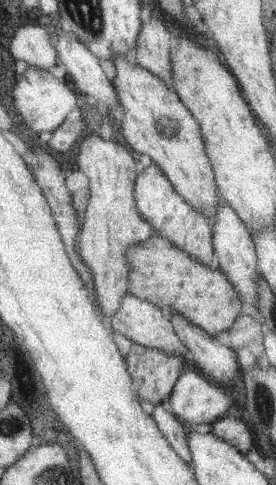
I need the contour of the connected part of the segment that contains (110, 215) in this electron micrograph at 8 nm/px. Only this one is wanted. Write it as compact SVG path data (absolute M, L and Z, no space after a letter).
M100 135L84 137L78 143L76 165L88 179L90 201L84 209L84 223L80 231L80 255L84 265L92 269L96 277L96 297L104 319L112 319L124 297L130 291L130 265L128 251L138 243L148 243L148 239L160 235L160 231L144 219L136 201L136 181L138 181L138 155L114 141L104 141Z

